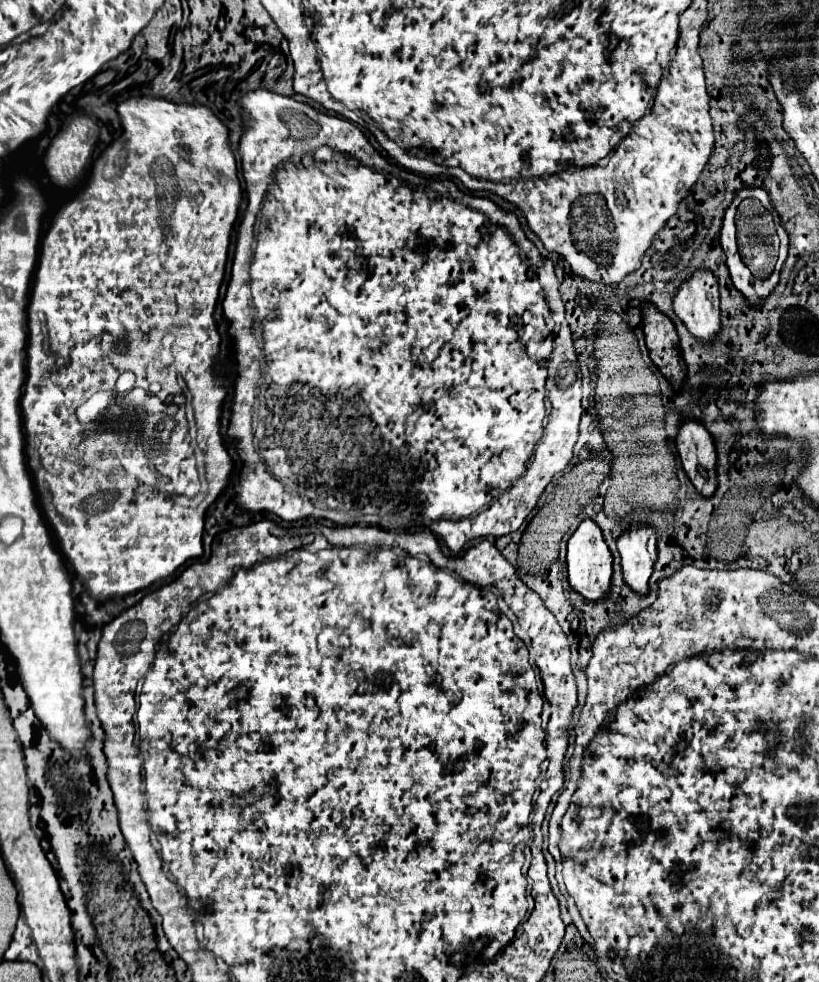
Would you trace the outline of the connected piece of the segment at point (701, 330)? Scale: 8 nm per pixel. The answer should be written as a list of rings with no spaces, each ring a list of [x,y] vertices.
[[[699,268],[677,288],[673,310],[693,336],[709,342],[717,336],[719,324],[719,284],[707,268]]]

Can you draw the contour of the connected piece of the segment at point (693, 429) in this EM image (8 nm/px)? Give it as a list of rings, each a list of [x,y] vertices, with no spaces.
[[[685,418],[679,424],[679,432],[675,438],[677,454],[681,458],[681,466],[693,482],[695,490],[703,496],[711,496],[717,488],[715,478],[715,444],[713,436],[707,432],[705,424],[695,418]]]

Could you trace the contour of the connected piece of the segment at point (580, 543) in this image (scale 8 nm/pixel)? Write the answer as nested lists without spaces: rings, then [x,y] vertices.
[[[587,518],[583,520],[577,530],[571,534],[569,542],[567,542],[567,566],[569,566],[569,584],[575,592],[579,592],[585,600],[601,600],[607,590],[609,590],[609,582],[611,582],[611,574],[613,574],[613,568],[611,568],[611,552],[605,544],[605,538],[603,538],[603,532],[601,528],[597,526],[595,520]]]

